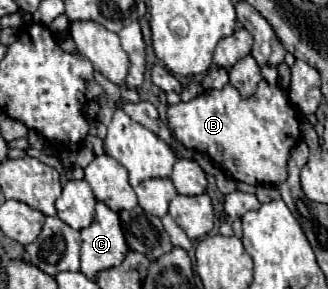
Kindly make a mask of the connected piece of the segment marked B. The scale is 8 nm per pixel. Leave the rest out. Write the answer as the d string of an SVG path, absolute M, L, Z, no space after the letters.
M261 80L257 84L257 92L249 98L243 98L239 90L231 84L225 84L221 90L203 90L197 98L189 102L179 102L179 104L169 106L167 124L183 146L205 152L223 172L231 172L233 180L255 184L255 186L257 184L281 184L285 180L289 152L301 138L299 114L289 102L285 90L279 84L269 84L267 80Z

